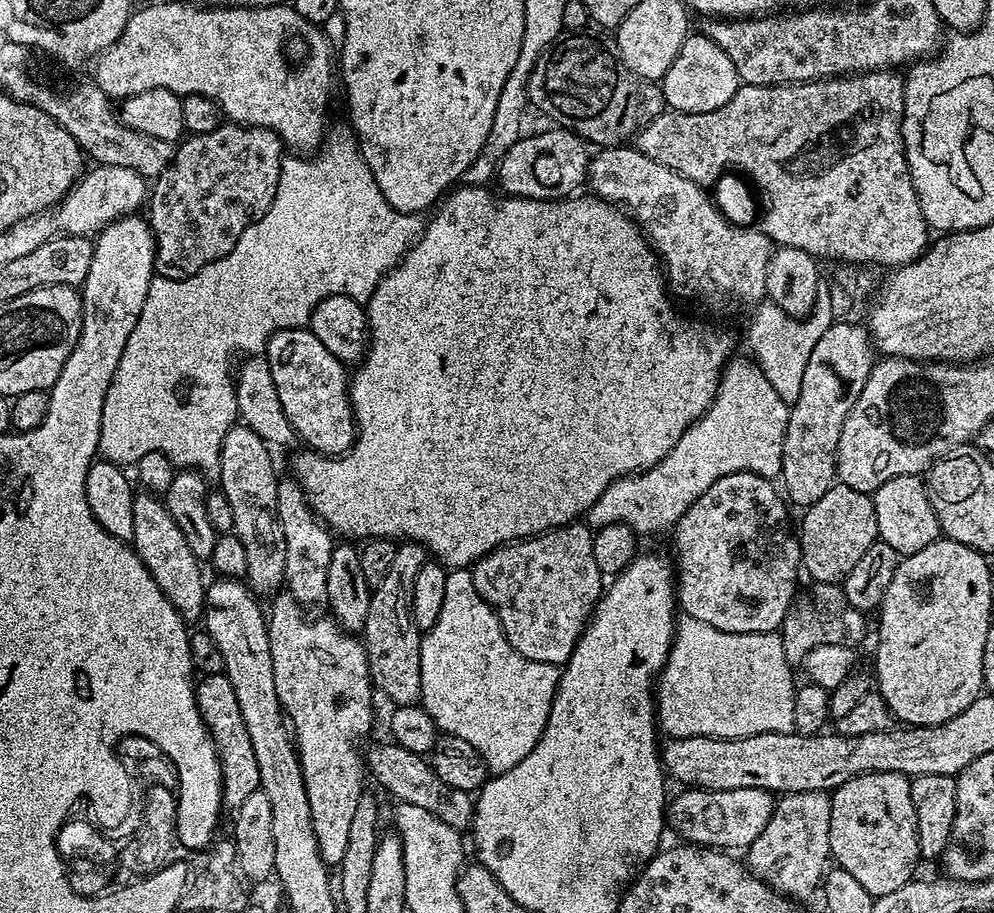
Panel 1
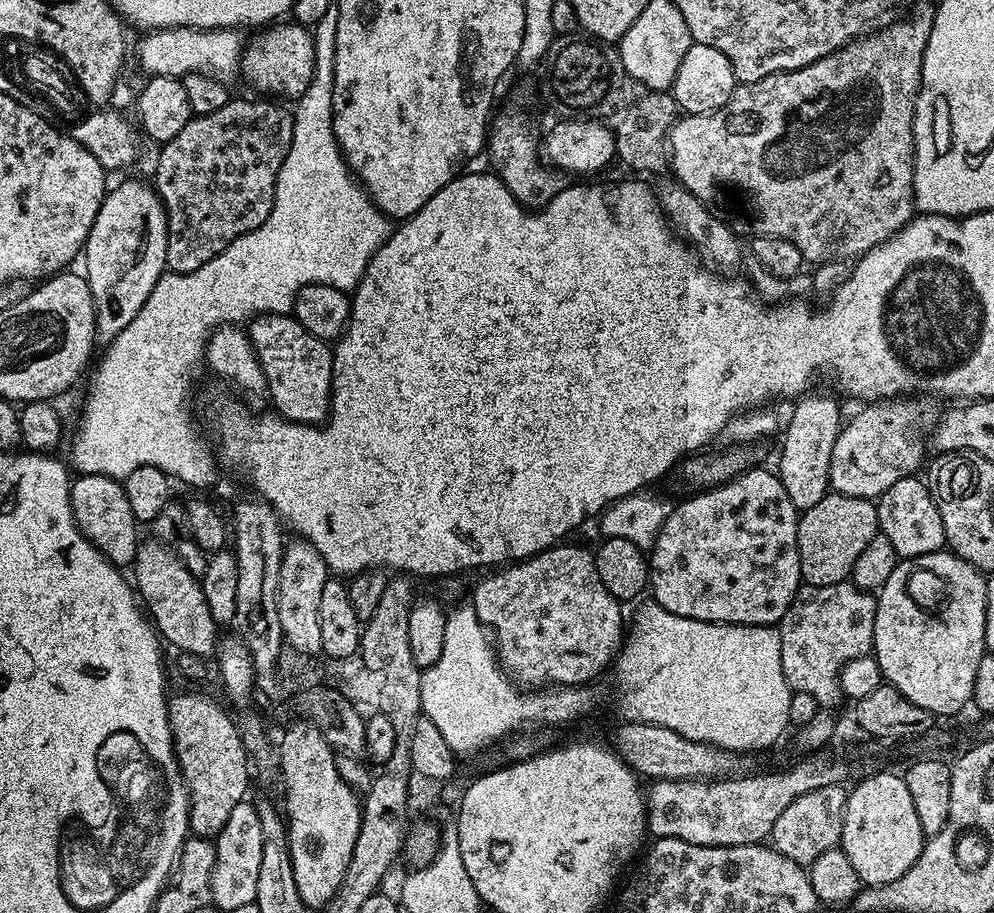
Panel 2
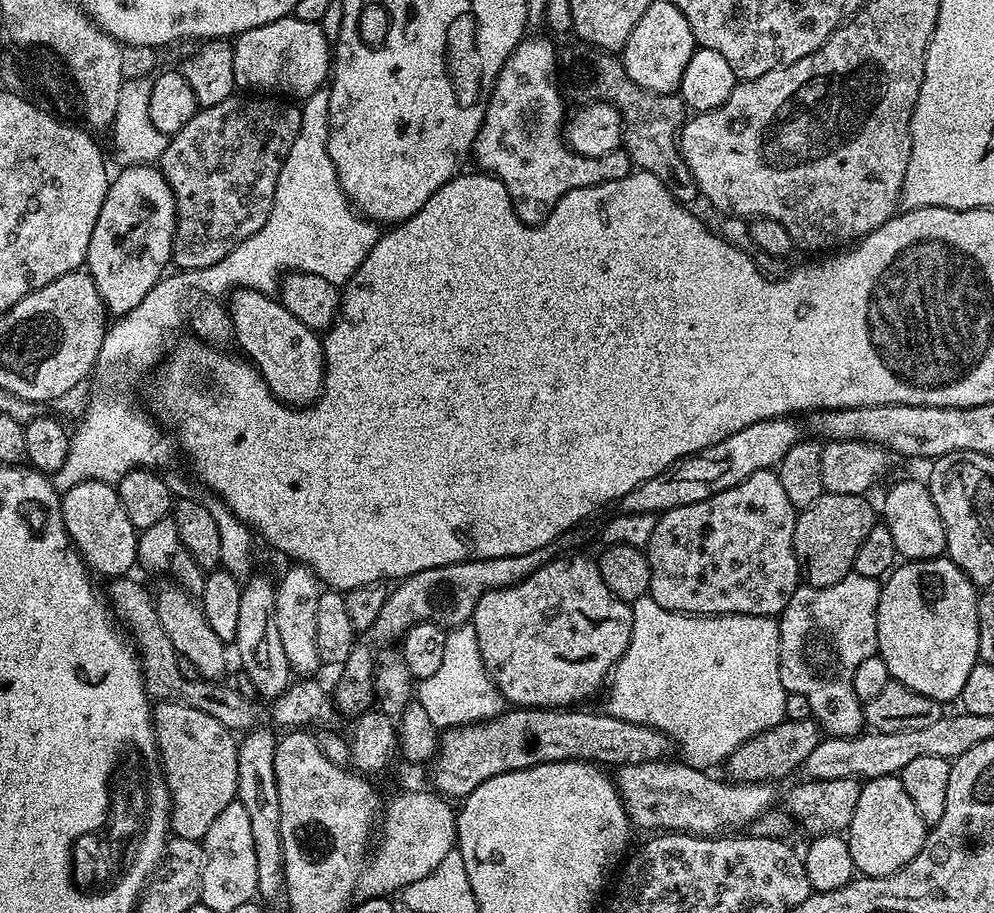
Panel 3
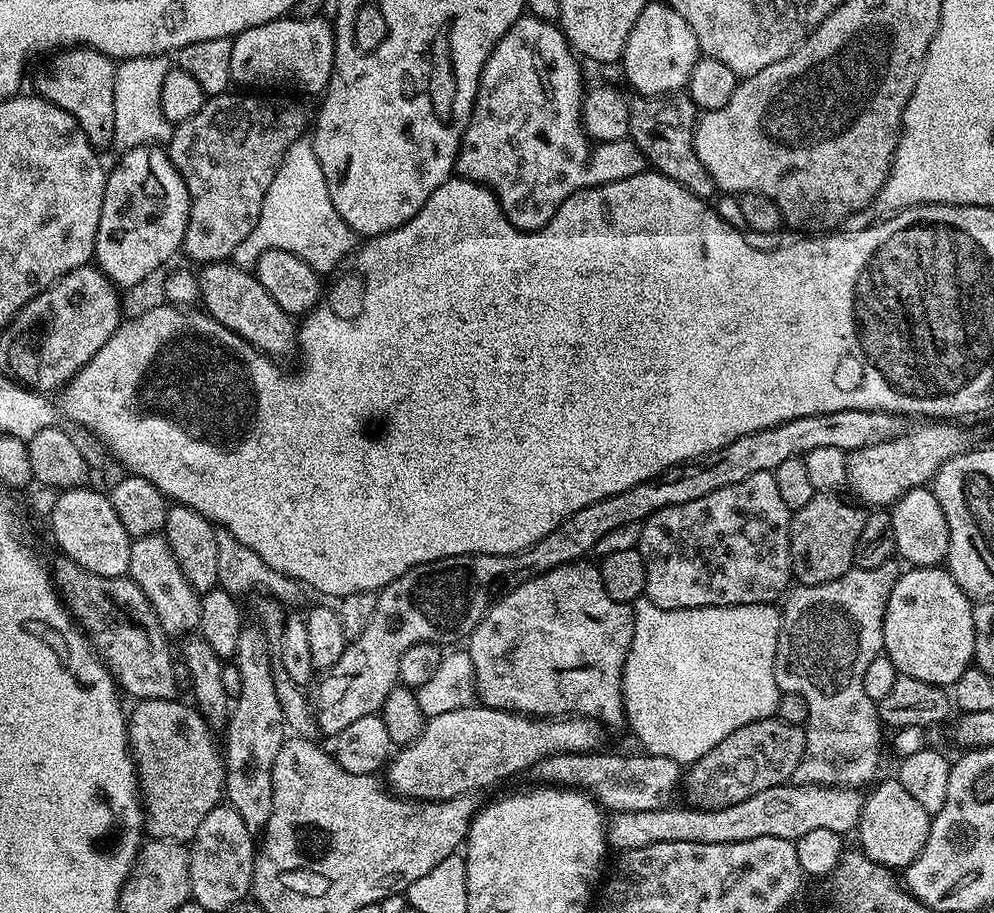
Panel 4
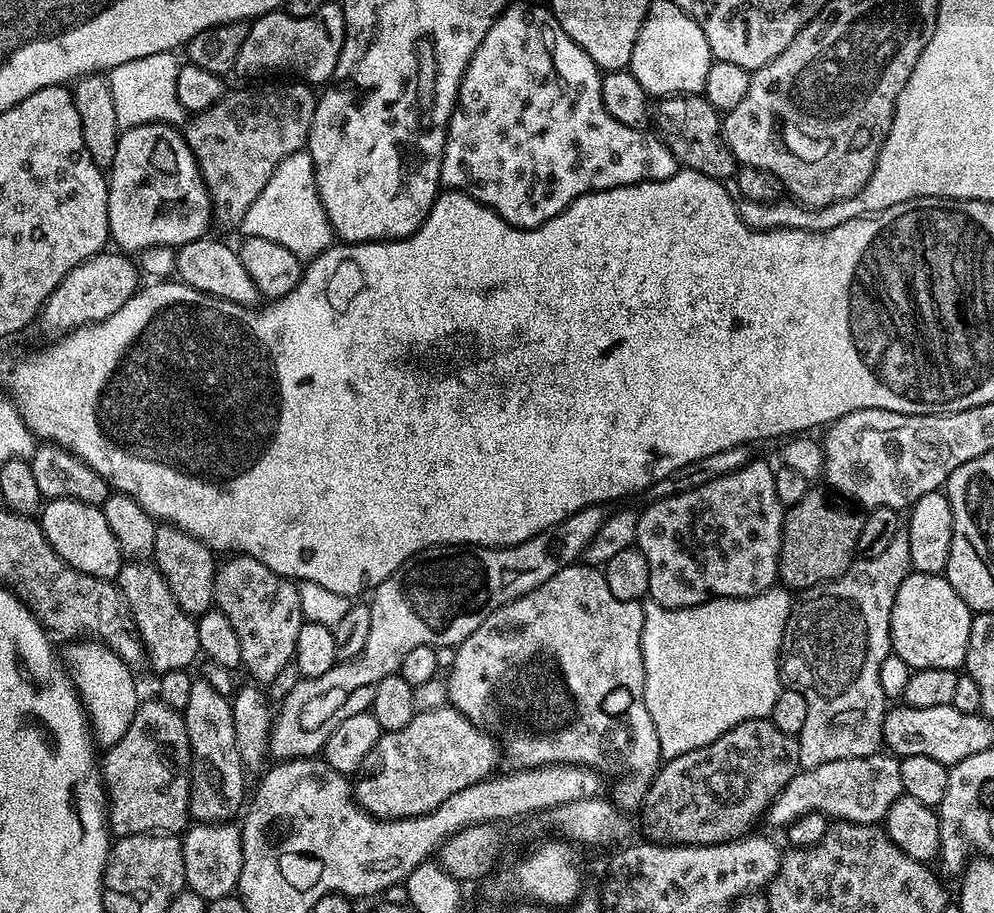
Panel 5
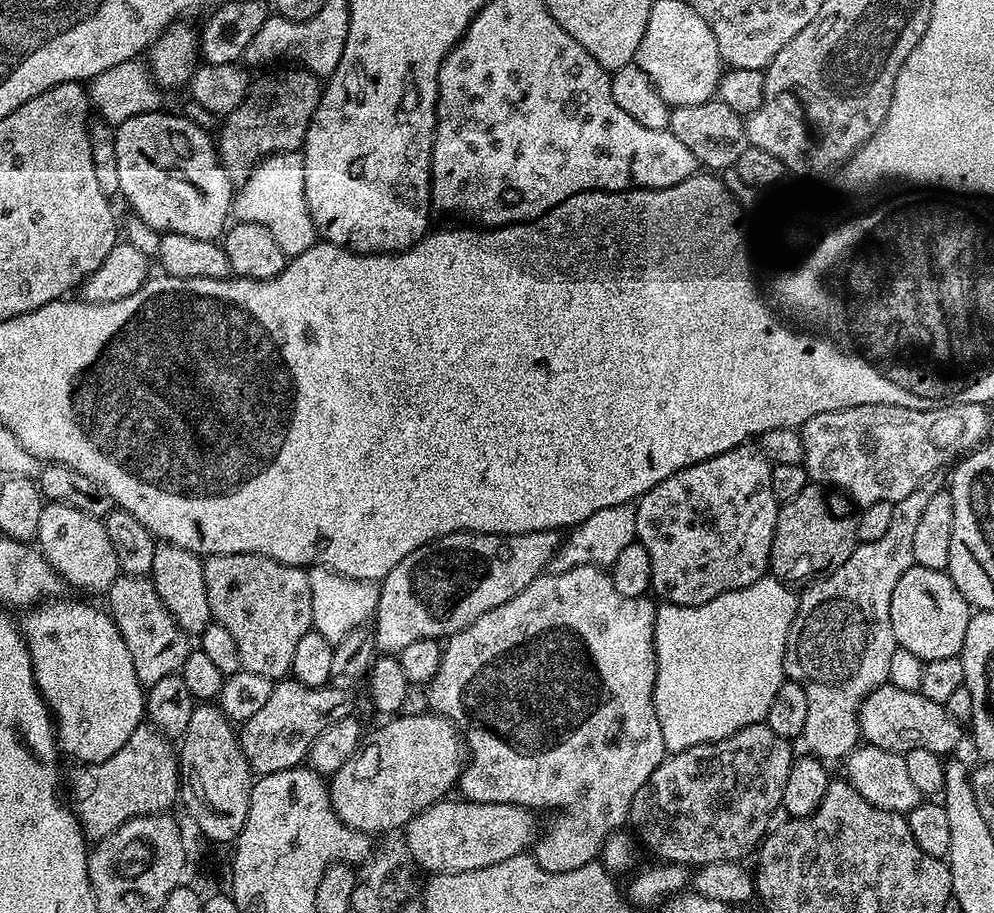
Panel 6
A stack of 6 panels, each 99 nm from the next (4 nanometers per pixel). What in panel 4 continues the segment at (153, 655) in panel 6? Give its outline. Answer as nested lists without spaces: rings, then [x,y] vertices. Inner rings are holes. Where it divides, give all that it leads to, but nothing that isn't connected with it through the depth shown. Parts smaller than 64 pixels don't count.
[[[155,532],[132,540],[128,576],[140,587],[142,594],[146,594],[165,636],[187,637],[199,629],[201,593],[194,591],[190,582],[186,582],[186,574],[182,574],[182,566],[178,566],[174,550],[170,550],[170,542],[166,542],[164,535]]]

